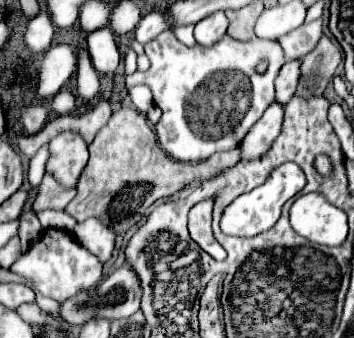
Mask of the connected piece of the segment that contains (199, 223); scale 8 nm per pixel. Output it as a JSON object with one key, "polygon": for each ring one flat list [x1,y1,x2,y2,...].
{"polygon":[[207,199,203,203,197,203,189,211,189,233,191,233,191,239,203,251,207,251,215,261,223,261,227,257,227,251,213,237,213,231,211,231,211,209,213,209,213,201]]}

